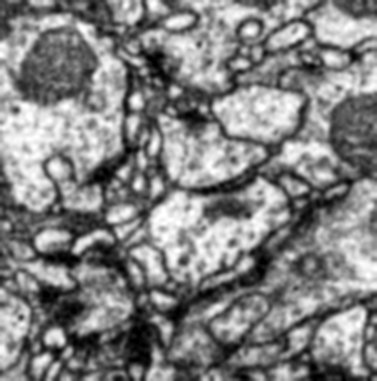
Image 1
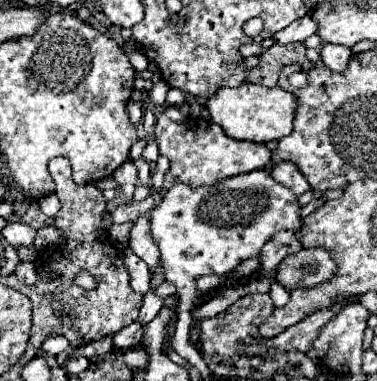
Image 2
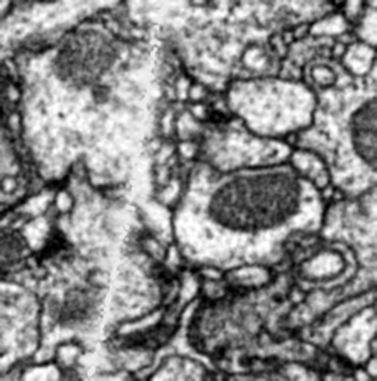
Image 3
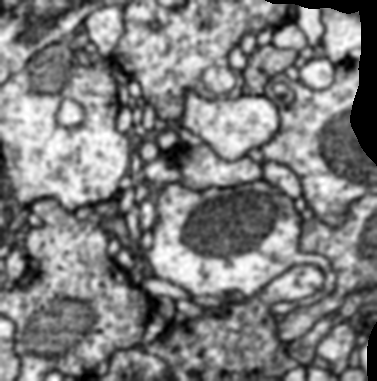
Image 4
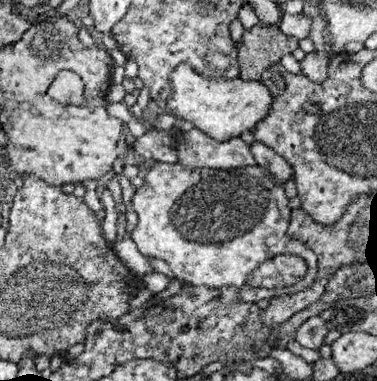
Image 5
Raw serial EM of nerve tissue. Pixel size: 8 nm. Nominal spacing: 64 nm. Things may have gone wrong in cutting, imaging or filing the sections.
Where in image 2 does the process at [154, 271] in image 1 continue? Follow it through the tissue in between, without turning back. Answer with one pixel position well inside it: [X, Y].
[141, 243]

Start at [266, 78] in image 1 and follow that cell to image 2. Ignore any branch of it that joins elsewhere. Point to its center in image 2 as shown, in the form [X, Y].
[267, 74]

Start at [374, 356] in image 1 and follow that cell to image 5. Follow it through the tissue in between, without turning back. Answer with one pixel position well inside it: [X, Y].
[325, 370]

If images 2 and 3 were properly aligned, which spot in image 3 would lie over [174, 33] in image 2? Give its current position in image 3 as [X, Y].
[199, 26]

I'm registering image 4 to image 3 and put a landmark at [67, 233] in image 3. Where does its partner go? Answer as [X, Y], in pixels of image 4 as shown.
[44, 257]

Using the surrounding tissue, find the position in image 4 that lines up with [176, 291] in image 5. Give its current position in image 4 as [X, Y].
[196, 310]

